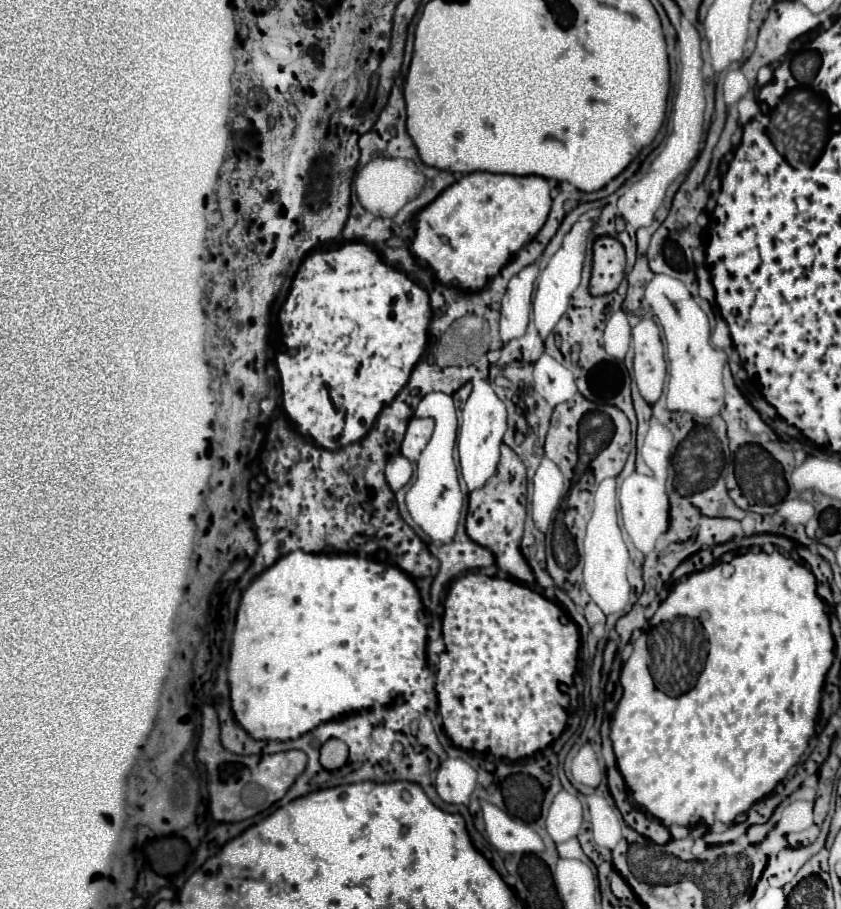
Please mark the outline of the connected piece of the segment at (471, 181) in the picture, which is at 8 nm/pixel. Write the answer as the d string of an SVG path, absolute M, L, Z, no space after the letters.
M468 173L416 215L416 237L410 249L414 257L436 271L440 283L480 291L534 239L550 213L550 205L550 189L544 177Z

